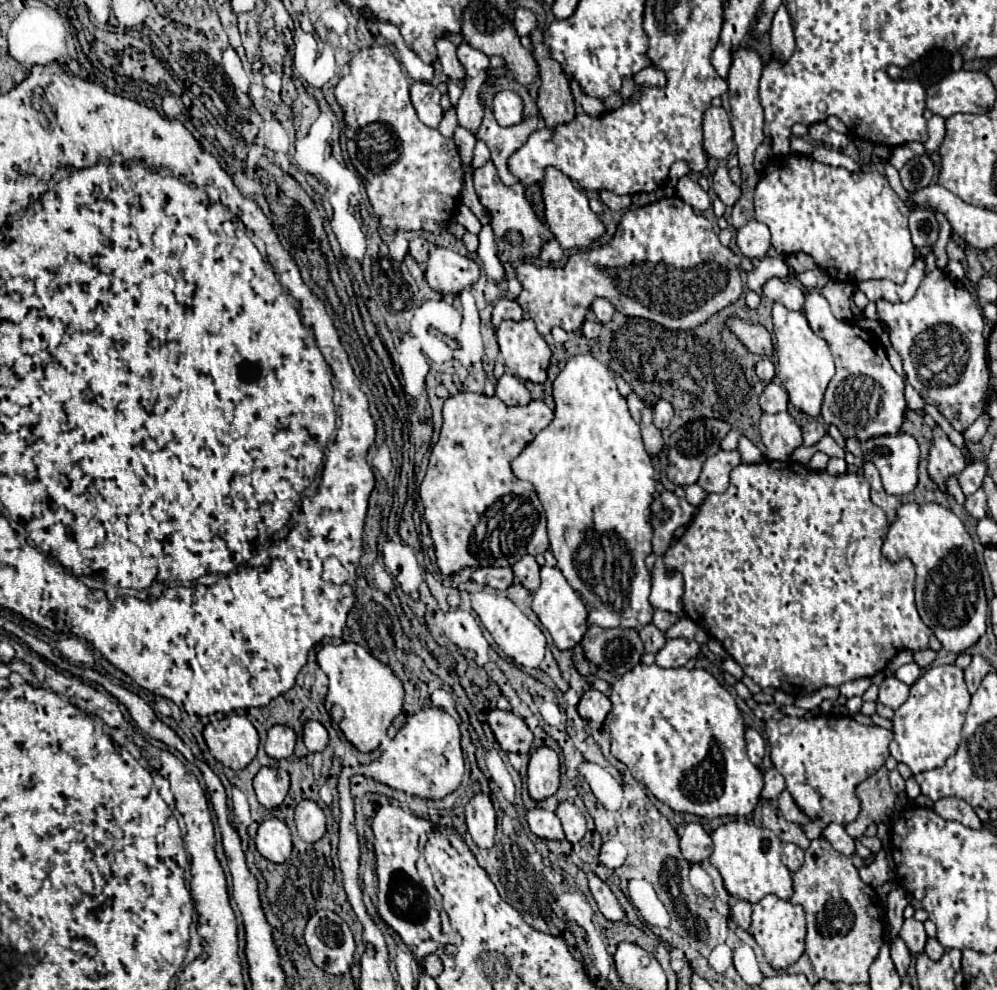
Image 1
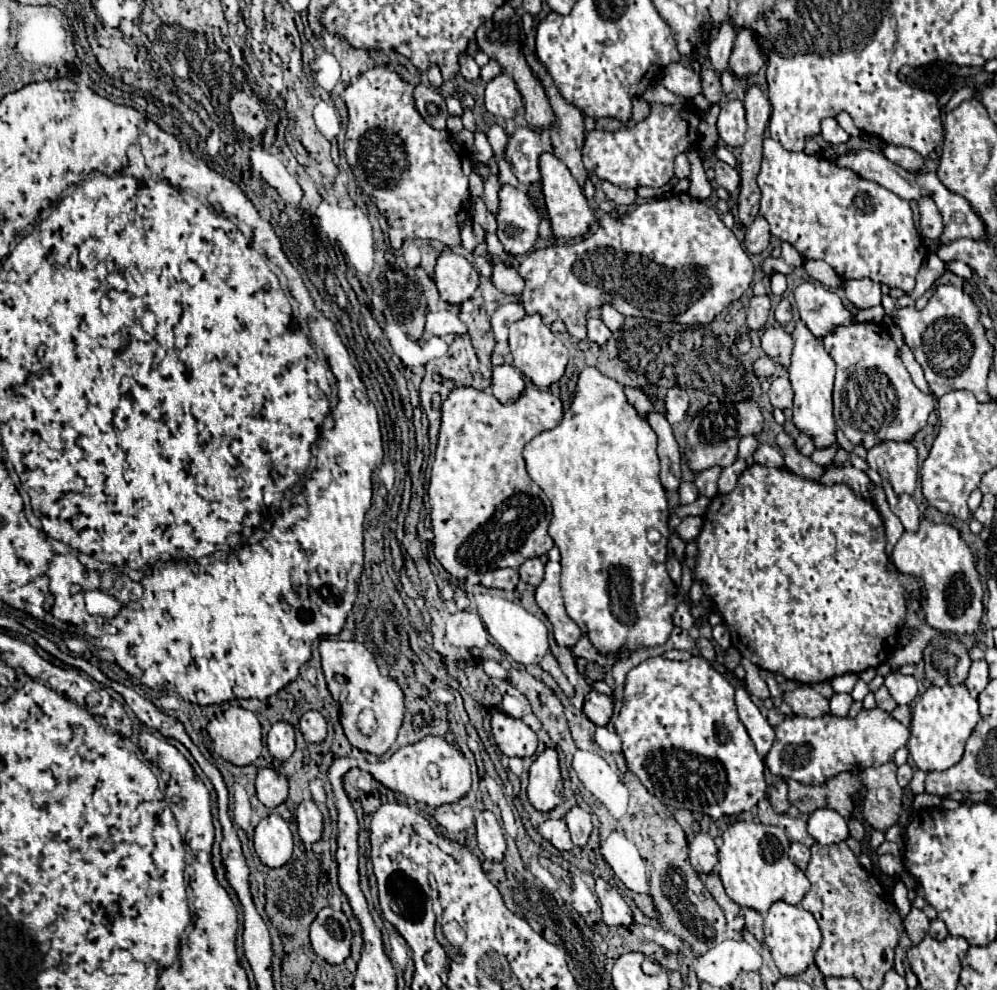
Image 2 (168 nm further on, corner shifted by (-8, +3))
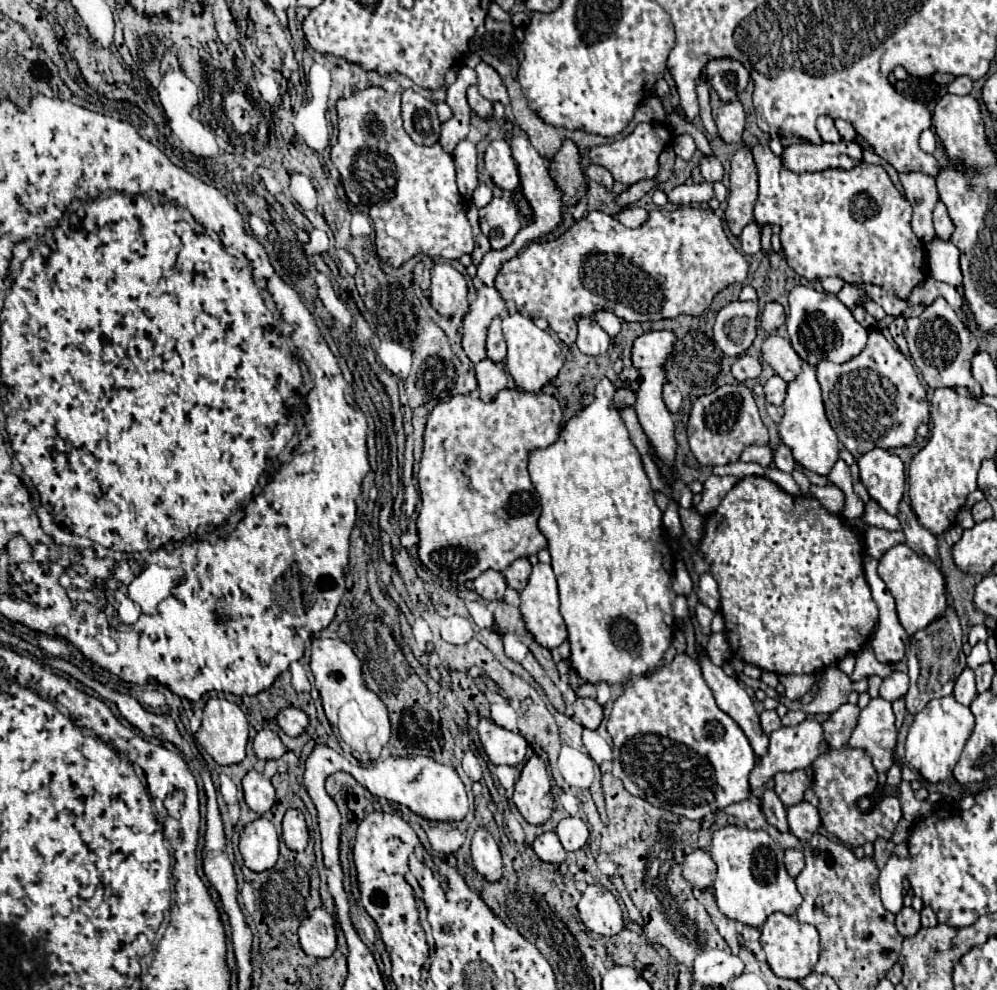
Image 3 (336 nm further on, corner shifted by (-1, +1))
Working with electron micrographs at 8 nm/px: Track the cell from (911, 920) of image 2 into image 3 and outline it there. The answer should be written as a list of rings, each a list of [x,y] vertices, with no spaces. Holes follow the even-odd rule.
[[[904,907],[904,909],[896,915],[896,929],[898,929],[904,937],[918,933],[918,929],[920,929],[920,913],[914,911],[912,907]]]

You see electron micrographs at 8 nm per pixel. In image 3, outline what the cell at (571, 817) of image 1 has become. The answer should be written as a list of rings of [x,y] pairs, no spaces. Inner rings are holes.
[[[566,817],[558,823],[556,835],[566,851],[578,851],[588,841],[588,827],[580,817]]]

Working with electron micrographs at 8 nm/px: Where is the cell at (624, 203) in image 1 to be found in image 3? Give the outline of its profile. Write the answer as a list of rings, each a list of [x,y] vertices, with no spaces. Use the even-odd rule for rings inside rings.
[[[588,165],[588,167],[584,169],[584,175],[586,175],[588,179],[604,185],[606,189],[612,189],[614,179],[612,179],[612,175],[608,173],[608,169],[604,169],[604,167],[600,167],[600,165]]]

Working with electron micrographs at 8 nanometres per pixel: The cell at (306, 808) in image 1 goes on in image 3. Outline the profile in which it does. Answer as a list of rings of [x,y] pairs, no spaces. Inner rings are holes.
[[[288,809],[282,821],[282,839],[288,849],[304,851],[308,845],[308,829],[304,815],[298,809]]]

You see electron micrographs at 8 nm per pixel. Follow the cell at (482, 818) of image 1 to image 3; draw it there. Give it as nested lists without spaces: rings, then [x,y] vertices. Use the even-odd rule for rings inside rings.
[[[480,827],[474,833],[472,839],[472,861],[476,871],[486,879],[486,881],[500,881],[502,877],[502,859],[500,859],[500,851],[498,845],[494,841],[494,837]]]

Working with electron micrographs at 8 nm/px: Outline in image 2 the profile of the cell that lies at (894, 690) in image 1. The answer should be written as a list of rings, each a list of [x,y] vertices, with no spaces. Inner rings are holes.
[[[901,673],[887,675],[885,687],[889,689],[889,693],[897,701],[897,705],[909,705],[917,697],[917,681],[913,677],[907,677]]]

